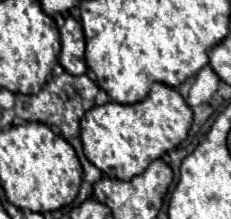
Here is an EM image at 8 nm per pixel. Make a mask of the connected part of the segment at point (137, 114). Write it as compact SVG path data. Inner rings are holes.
M154 83L148 97L134 105L106 103L92 107L80 119L80 141L84 155L94 163L106 177L130 181L140 175L152 161L178 147L190 131L192 109L186 105L182 95L162 83Z

